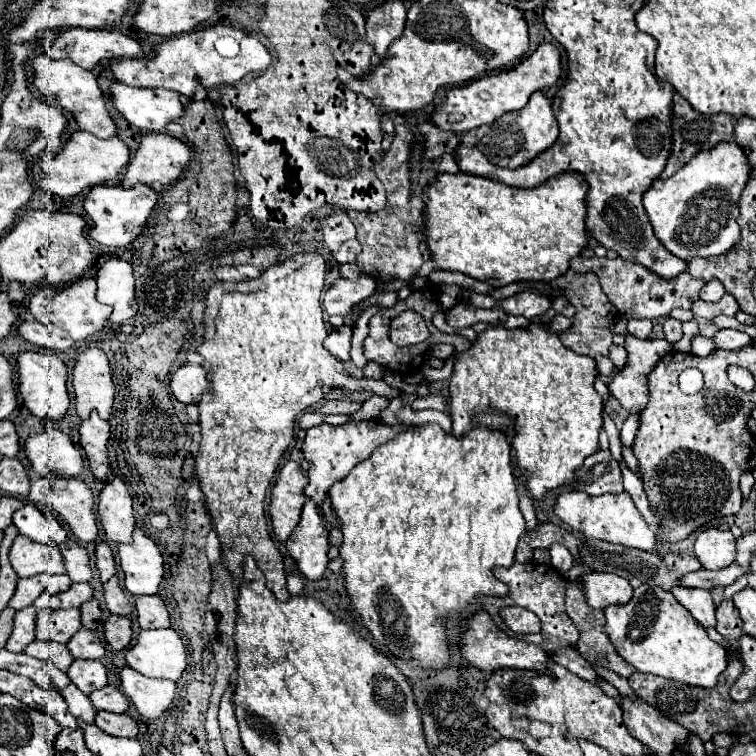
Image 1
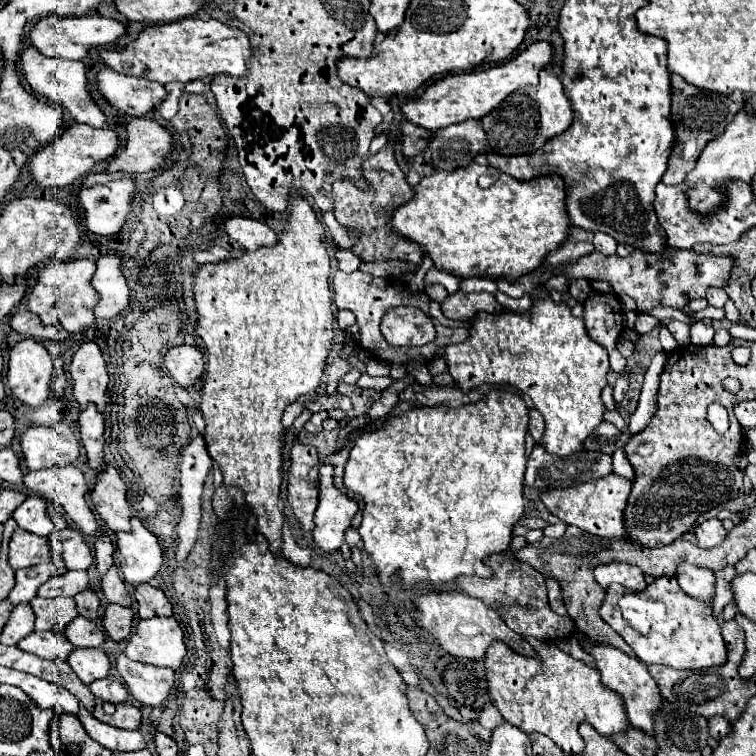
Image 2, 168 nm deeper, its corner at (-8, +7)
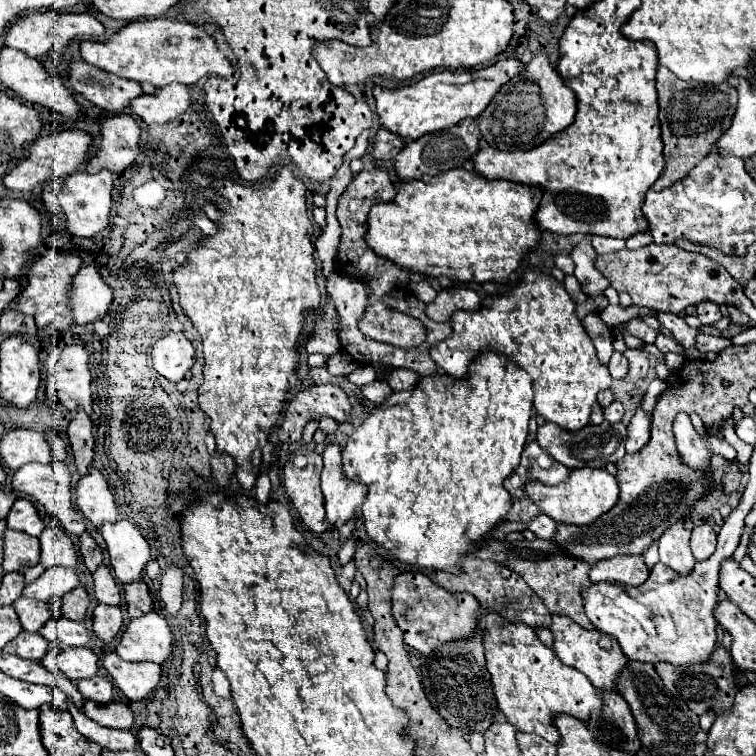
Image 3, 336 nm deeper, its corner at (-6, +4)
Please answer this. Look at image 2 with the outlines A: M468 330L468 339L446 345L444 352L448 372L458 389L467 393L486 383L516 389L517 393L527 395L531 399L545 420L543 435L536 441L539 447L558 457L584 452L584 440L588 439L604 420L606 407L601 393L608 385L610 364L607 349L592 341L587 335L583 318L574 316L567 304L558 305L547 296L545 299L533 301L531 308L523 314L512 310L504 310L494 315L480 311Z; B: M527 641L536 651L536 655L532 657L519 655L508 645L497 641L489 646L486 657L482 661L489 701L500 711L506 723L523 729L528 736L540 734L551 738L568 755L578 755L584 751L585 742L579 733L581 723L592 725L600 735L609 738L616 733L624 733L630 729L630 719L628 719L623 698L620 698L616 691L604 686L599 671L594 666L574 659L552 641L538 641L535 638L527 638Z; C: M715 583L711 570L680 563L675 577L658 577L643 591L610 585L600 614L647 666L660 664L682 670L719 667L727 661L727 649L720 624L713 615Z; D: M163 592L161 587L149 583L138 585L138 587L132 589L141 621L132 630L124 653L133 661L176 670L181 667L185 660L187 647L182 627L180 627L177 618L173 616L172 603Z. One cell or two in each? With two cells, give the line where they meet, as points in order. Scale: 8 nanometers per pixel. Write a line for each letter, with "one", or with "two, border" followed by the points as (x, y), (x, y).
A: one
B: one
C: two, border (675, 577), (678, 584), (688, 594), (711, 606)
D: two, border (172, 616), (152, 616), (141, 620)

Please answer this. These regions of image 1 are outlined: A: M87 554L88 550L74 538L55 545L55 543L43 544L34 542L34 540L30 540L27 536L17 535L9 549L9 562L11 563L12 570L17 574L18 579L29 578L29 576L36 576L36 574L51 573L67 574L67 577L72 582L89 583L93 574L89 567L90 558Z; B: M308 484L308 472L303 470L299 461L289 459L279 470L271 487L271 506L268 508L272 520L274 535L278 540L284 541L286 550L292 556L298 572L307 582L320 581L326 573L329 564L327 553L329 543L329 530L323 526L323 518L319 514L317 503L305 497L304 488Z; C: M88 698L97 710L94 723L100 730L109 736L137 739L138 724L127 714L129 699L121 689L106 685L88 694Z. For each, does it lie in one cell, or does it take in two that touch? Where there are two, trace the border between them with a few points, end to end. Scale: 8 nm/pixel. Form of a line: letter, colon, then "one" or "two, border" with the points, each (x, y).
A: two, border (58, 545), (63, 569), (66, 573)
B: two, border (308, 499), (302, 505), (299, 521), (286, 541)
C: two, border (97, 711), (102, 709), (115, 713), (126, 713)

